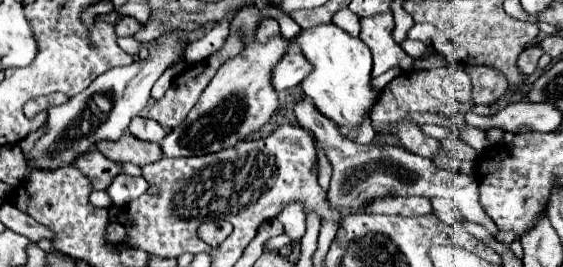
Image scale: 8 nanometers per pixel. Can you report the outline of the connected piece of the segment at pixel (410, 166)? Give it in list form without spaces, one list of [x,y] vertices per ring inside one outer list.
[[[296,99],[294,115],[300,125],[310,129],[316,137],[318,147],[322,147],[334,167],[334,175],[330,181],[330,197],[340,205],[340,209],[356,209],[356,205],[364,205],[370,197],[382,197],[384,193],[400,193],[400,195],[424,195],[424,197],[452,197],[462,217],[472,223],[484,225],[492,235],[496,235],[498,227],[494,221],[480,209],[478,203],[478,179],[470,179],[458,173],[450,173],[438,169],[430,157],[420,157],[410,153],[400,145],[360,145],[342,137],[336,129],[336,123],[322,115],[310,101]]]

